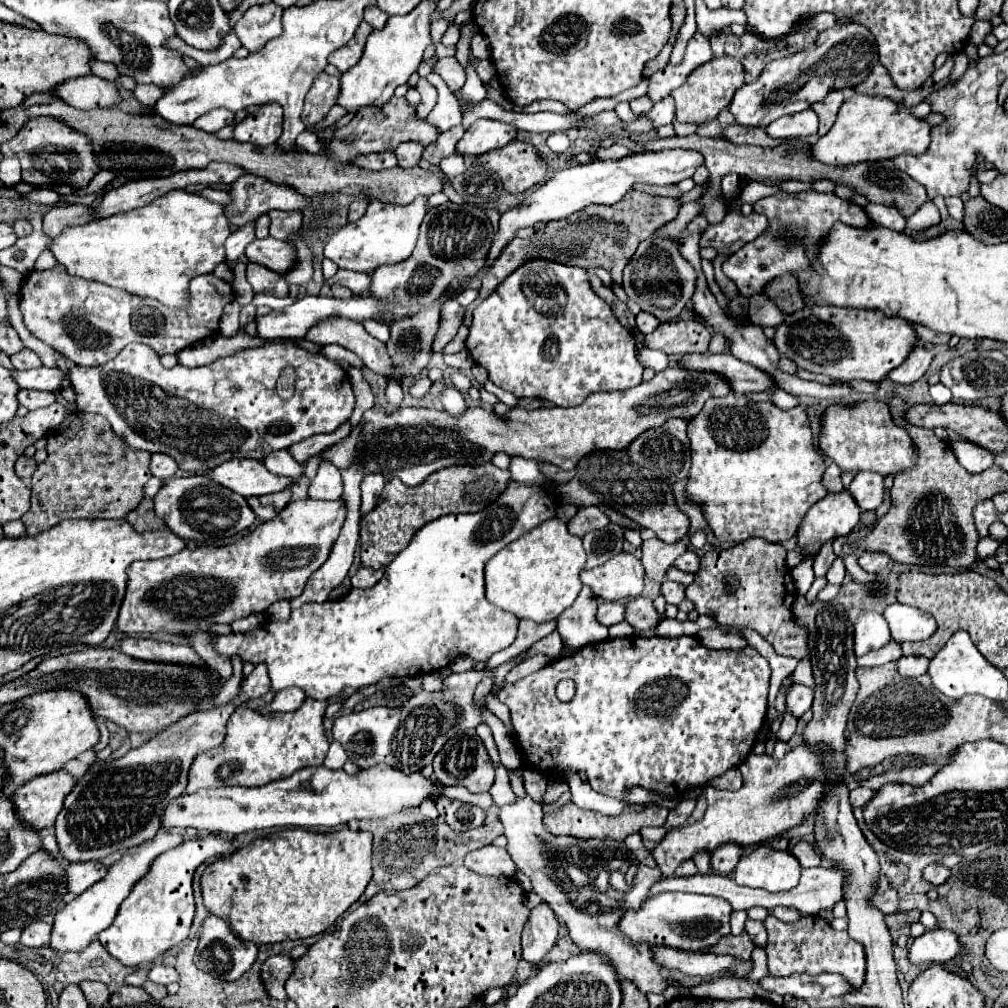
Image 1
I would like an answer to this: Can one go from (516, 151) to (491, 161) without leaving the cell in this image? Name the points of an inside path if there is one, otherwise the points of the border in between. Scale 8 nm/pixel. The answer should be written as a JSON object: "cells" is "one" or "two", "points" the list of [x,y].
{"cells":"one","points":[[502,156]]}

